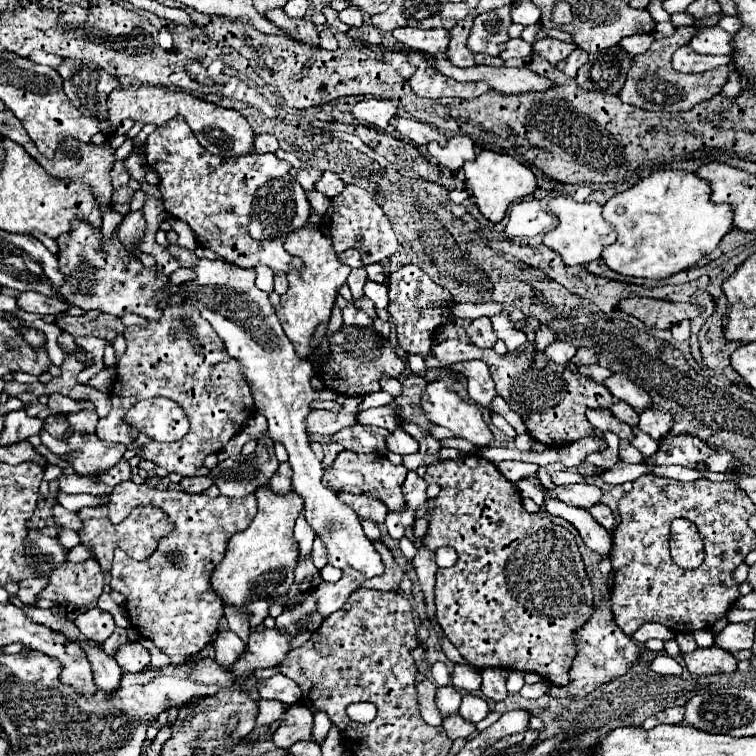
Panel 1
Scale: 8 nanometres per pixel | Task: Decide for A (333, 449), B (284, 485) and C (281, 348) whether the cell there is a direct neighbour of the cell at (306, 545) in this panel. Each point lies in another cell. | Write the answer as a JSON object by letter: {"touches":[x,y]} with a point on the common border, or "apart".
{"A":"apart","B":"apart","C":{"touches":[309,524]}}

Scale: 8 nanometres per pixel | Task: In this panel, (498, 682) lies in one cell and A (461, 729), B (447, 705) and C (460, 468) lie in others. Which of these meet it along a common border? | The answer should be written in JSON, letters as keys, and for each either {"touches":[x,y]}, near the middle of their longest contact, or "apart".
{"A":"apart","B":"apart","C":{"touches":[495,666]}}

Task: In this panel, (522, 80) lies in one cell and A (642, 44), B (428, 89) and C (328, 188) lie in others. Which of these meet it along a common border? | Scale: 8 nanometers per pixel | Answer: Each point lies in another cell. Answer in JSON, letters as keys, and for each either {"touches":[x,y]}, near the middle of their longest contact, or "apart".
{"A":"apart","B":{"touches":[454,78]},"C":"apart"}

